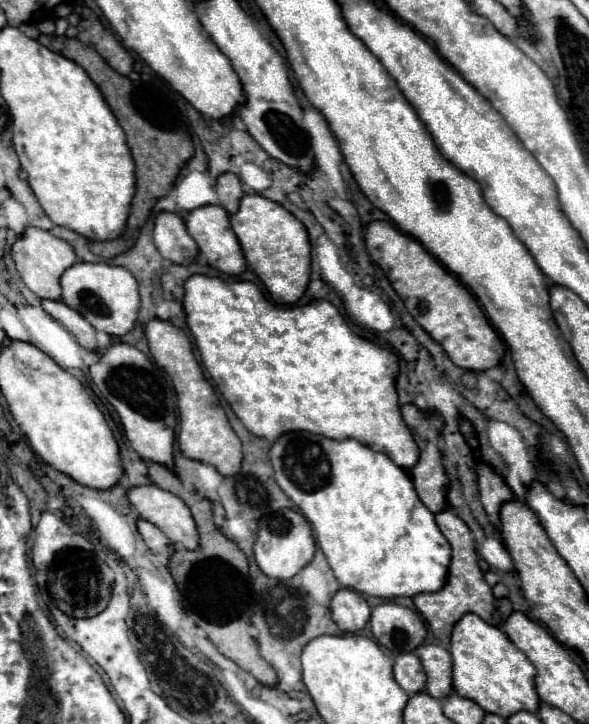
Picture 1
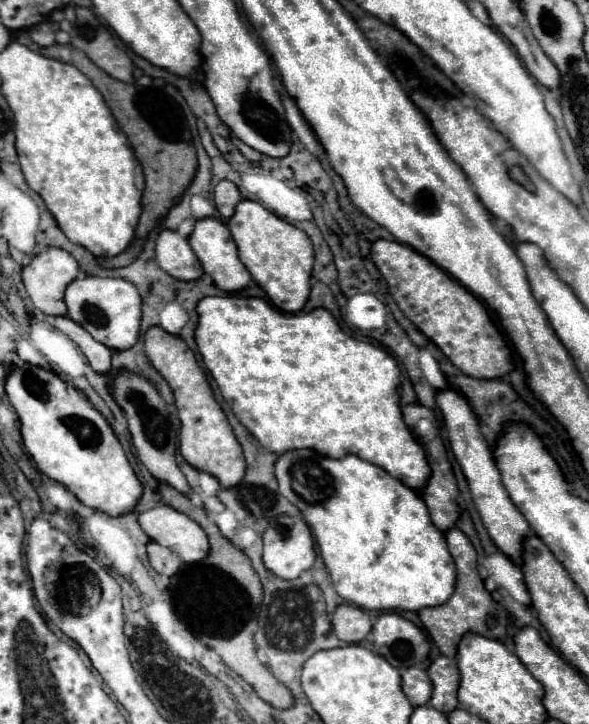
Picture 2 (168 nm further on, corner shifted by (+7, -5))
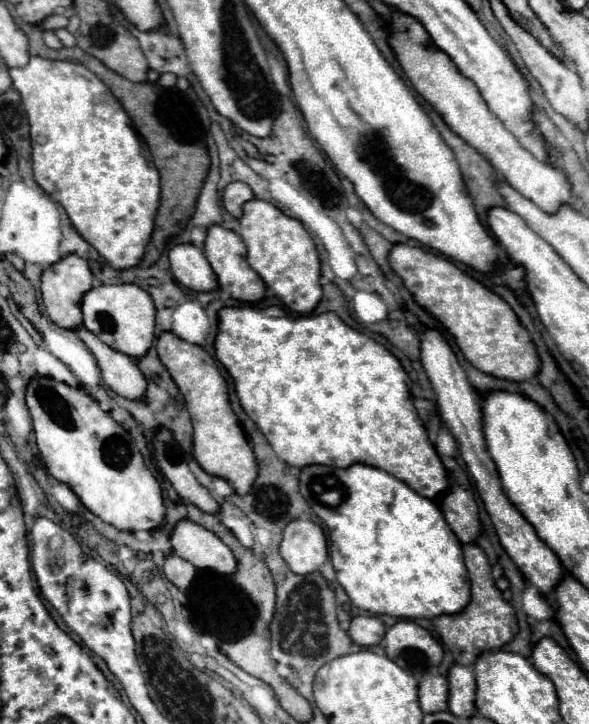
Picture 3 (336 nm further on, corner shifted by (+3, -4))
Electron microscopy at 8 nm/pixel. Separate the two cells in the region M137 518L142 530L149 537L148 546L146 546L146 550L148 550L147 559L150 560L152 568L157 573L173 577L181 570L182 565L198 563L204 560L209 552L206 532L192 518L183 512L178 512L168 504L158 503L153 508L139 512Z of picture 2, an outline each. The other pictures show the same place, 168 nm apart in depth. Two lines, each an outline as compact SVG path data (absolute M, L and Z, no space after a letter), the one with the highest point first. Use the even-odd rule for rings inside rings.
M163 502L139 512L138 522L149 541L156 541L181 558L185 565L204 560L209 552L206 532L183 512Z
M149 541L146 550L148 550L147 559L150 560L152 568L157 573L173 577L181 570L181 566L184 565L181 562L181 558L172 552L170 548L166 548L156 541Z

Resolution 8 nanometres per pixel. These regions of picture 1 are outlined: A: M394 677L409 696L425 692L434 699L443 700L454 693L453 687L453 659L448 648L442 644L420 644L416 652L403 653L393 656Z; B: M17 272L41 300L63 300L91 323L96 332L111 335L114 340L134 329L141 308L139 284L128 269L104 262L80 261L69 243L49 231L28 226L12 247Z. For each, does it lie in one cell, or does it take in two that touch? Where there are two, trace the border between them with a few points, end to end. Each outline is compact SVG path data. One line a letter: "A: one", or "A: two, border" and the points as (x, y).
A: two, border (416, 652), (423, 672), (426, 675), (426, 682), (423, 685), (424, 689)
B: two, border (80, 261), (75, 262), (62, 273), (59, 280), (61, 299)

